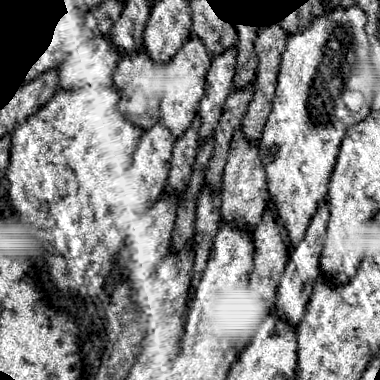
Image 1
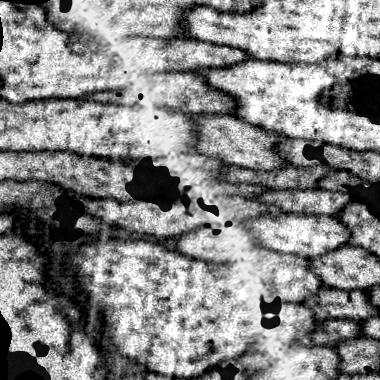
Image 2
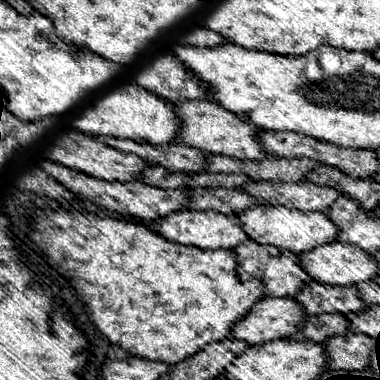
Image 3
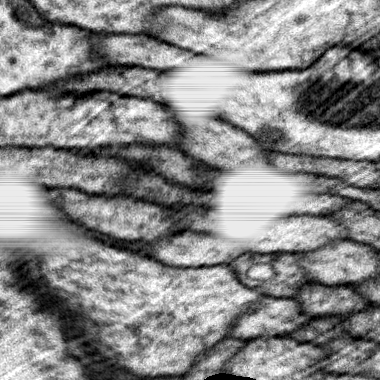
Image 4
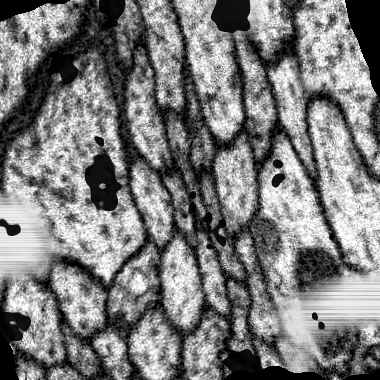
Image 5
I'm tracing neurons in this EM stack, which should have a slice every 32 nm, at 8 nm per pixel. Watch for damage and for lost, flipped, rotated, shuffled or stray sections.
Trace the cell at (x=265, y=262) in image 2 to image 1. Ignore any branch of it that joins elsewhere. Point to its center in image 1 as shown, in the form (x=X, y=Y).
(x=137, y=71)

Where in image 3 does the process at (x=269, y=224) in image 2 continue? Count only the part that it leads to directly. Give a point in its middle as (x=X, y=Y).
(x=299, y=231)

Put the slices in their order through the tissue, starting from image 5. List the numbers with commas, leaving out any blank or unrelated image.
5, 4, 1, 3, 2

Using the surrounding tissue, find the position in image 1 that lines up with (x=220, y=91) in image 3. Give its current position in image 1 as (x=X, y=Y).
(x=281, y=183)

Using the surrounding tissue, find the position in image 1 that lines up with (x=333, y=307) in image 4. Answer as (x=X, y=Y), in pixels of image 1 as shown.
(x=126, y=23)

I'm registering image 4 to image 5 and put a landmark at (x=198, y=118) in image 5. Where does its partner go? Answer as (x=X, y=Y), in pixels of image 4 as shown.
(x=132, y=151)

